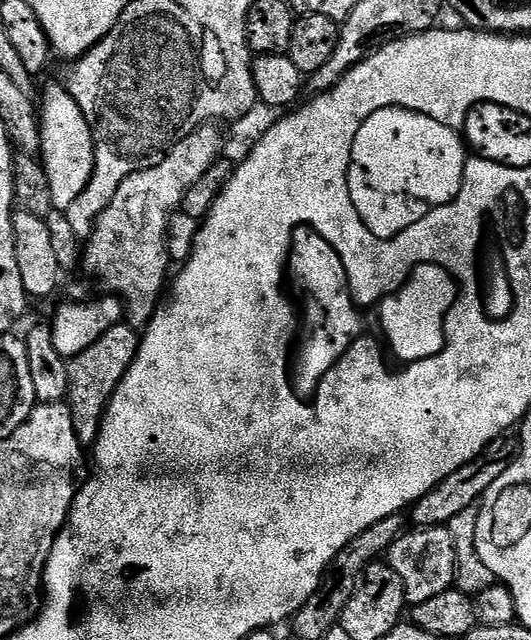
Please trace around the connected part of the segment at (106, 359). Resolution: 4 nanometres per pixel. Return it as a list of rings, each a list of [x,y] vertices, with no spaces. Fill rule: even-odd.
[[[123,323],[104,331],[104,335],[100,335],[100,339],[88,347],[88,351],[80,351],[80,355],[69,358],[66,401],[70,406],[72,427],[76,431],[79,446],[90,447],[97,441],[102,418],[106,415],[106,404],[134,362],[139,340],[139,334]]]

